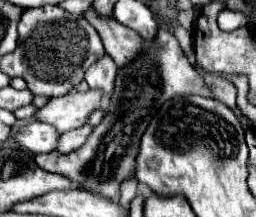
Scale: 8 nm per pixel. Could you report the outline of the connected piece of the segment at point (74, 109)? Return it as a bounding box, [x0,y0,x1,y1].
[34,90,102,134]

